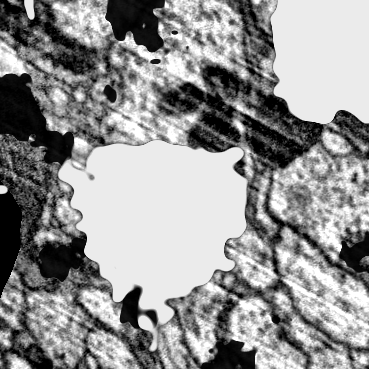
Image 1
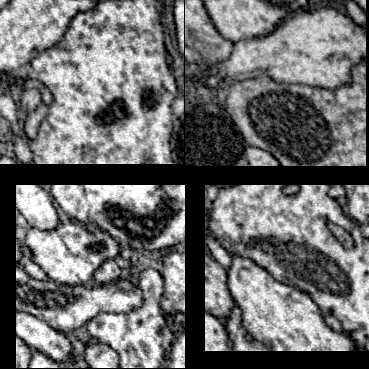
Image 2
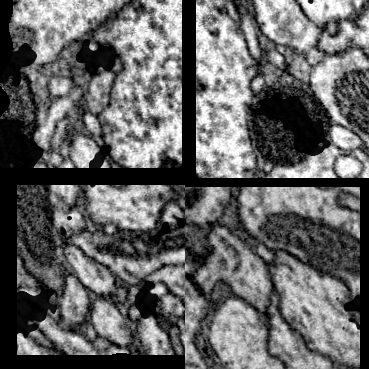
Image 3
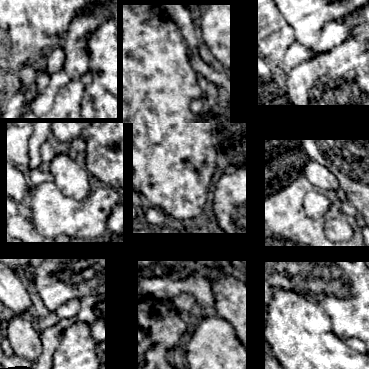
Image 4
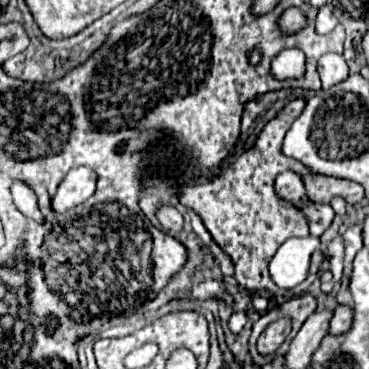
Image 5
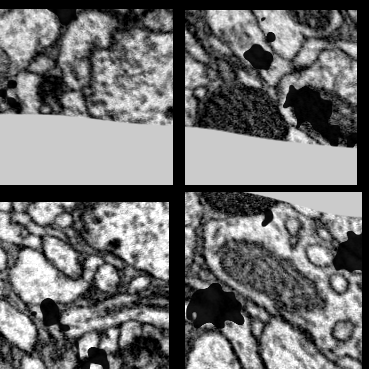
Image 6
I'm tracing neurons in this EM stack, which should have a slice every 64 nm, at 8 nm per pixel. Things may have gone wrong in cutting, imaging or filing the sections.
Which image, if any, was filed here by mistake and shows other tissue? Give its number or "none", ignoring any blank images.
5

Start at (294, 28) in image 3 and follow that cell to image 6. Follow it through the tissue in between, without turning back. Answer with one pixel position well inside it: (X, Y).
(231, 20)

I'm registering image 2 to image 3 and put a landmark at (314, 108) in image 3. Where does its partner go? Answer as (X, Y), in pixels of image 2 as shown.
(231, 130)

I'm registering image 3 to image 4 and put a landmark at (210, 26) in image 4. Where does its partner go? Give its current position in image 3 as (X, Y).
(262, 5)

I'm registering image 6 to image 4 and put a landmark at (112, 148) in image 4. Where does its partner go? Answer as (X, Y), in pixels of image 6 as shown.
(93, 220)

